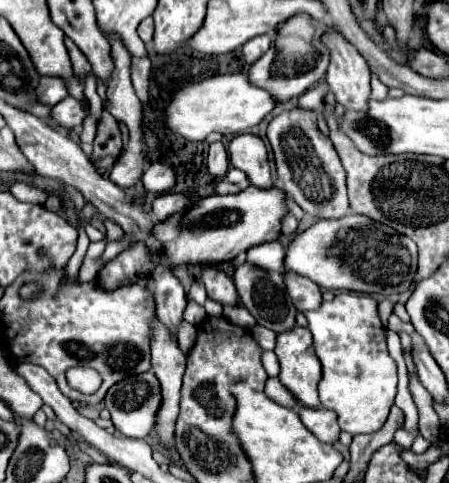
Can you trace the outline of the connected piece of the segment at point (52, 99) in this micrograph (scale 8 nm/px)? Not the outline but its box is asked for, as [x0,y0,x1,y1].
[35,78,67,106]

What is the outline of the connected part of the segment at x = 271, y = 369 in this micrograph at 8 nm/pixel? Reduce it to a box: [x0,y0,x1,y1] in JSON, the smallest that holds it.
[261,350,279,376]

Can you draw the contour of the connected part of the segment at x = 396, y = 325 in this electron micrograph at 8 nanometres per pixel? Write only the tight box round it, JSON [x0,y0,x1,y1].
[388,314,415,332]

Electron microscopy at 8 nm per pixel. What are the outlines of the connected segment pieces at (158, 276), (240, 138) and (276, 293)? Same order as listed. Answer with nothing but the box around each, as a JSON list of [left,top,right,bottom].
[[153,268,187,336],[229,134,273,190],[233,262,297,332]]

